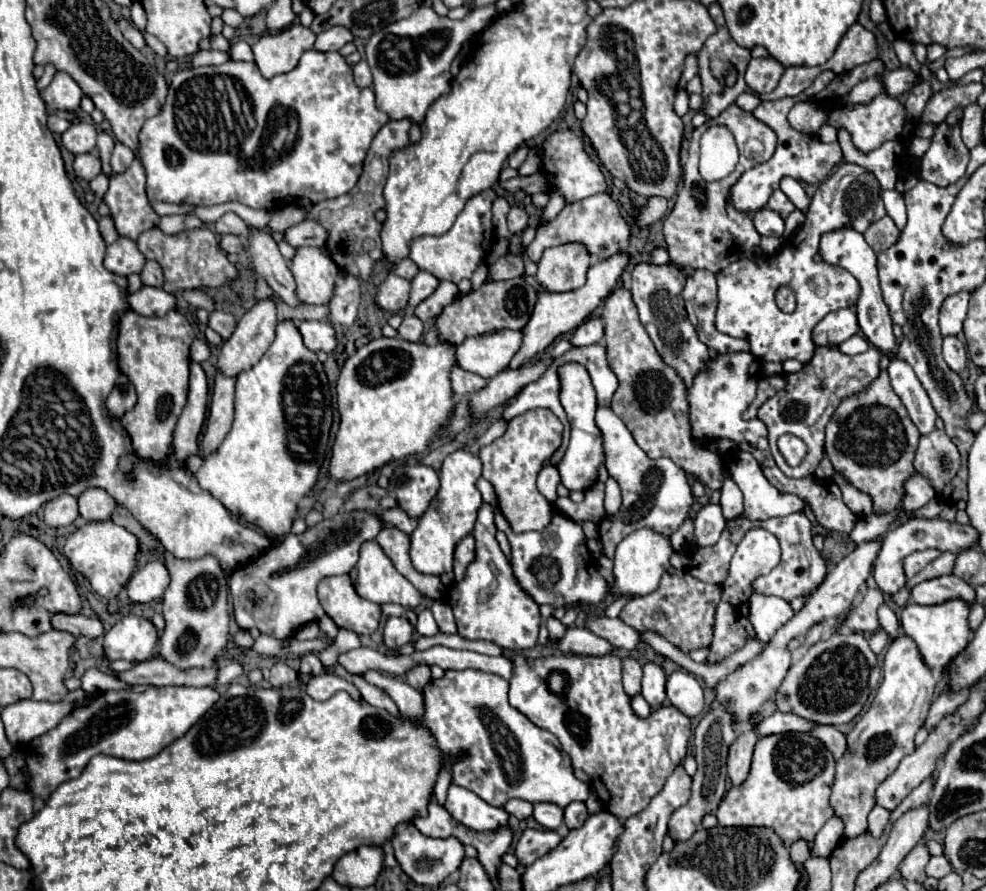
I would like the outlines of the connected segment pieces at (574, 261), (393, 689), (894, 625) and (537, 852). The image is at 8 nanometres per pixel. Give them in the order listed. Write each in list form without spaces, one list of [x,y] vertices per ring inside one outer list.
[[[566,244],[544,250],[536,280],[546,292],[576,290],[586,282],[590,254],[582,244]]]
[[[368,670],[362,674],[368,684],[374,684],[378,688],[384,688],[388,696],[396,702],[400,712],[414,724],[422,722],[422,694],[414,688],[410,688],[404,680],[396,680],[390,676],[380,674],[378,670]]]
[[[882,604],[878,608],[878,620],[880,620],[880,626],[890,634],[890,638],[894,638],[896,632],[898,632],[898,628],[900,628],[900,624],[898,624],[898,618],[892,612],[892,608],[888,608],[886,604]]]
[[[524,830],[518,844],[516,844],[516,858],[518,858],[518,866],[516,870],[522,870],[526,866],[530,866],[534,860],[538,860],[540,856],[548,854],[550,850],[554,850],[560,844],[560,836],[554,830]]]

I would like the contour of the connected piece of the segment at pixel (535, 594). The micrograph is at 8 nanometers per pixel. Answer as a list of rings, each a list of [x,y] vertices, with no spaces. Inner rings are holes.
[[[496,508],[496,528],[508,536],[510,542],[510,566],[518,586],[534,598],[536,604],[550,604],[554,608],[568,608],[568,606],[594,606],[608,594],[608,582],[598,574],[596,560],[586,548],[586,536],[582,526],[560,512],[554,512],[554,518],[548,528],[542,532],[512,532],[510,524]],[[572,556],[572,564],[570,564]],[[588,562],[588,564],[586,564]]]

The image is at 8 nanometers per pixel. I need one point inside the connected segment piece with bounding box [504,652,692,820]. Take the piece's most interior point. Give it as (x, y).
(580, 699)

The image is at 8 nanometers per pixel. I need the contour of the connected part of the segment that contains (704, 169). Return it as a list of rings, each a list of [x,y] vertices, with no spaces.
[[[708,128],[700,139],[699,172],[706,180],[720,180],[734,171],[739,161],[739,150],[730,130]]]

